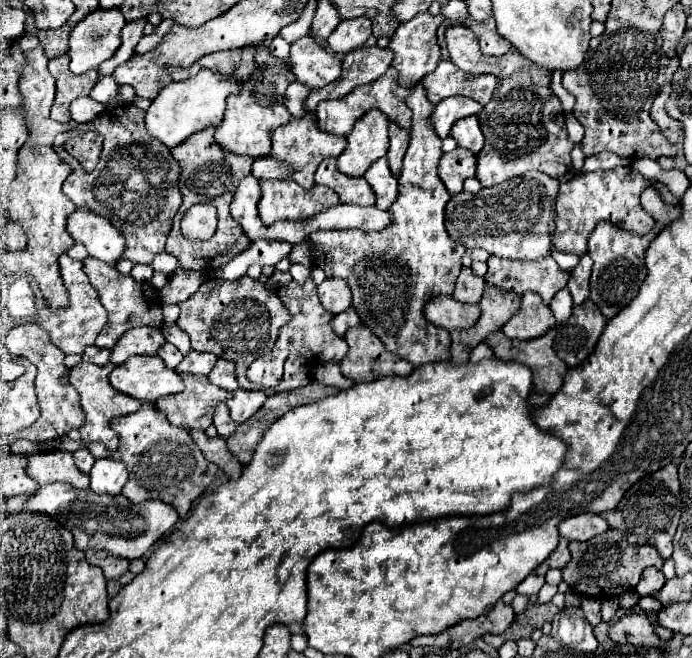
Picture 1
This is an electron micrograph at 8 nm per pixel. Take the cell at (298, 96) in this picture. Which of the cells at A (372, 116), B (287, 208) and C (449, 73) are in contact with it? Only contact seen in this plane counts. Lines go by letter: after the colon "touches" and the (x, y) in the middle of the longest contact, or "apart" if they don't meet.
A: apart
B: apart
C: apart

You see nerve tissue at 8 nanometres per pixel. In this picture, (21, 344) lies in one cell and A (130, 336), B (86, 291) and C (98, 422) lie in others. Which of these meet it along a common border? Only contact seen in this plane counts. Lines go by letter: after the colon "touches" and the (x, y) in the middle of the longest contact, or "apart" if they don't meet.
A: apart
B: touches (50, 338)
C: touches (79, 403)

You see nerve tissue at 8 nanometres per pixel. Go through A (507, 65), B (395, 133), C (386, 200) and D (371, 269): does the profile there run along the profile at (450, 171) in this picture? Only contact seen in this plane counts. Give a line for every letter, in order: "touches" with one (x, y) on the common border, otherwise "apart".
A: touches (476, 165)
B: apart
C: apart
D: touches (440, 177)

